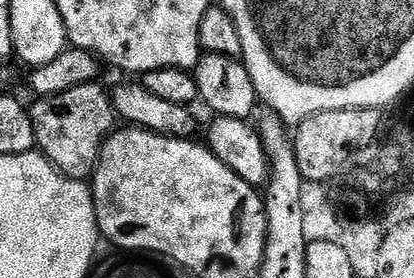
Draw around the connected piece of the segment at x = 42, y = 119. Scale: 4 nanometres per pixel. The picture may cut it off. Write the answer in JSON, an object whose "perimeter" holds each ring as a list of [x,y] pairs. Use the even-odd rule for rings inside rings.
{"perimeter":[[[98,84],[82,85],[58,95],[39,97],[35,102],[35,106],[29,107],[35,143],[48,152],[50,163],[59,174],[66,178],[89,179],[98,162],[98,153],[116,129],[114,103],[107,91],[105,94]]]}

